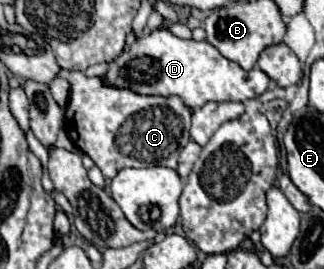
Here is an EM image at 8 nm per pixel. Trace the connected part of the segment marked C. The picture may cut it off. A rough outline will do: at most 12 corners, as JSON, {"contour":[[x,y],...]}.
{"contour":[[69,72],[67,132],[105,178],[177,168],[191,112]]}

